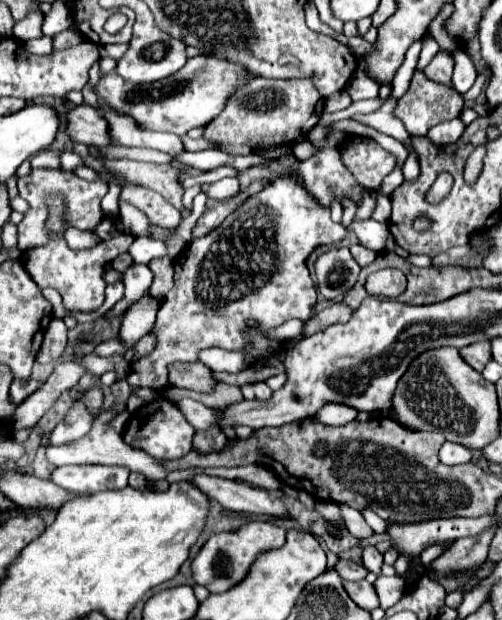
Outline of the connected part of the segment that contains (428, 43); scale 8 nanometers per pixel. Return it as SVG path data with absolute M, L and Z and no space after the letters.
M430 36L428 40L424 40L424 44L422 44L422 52L420 52L420 62L418 62L418 66L416 66L416 70L422 70L422 68L426 68L426 64L434 58L434 54L438 52L438 42L434 40L434 36Z

